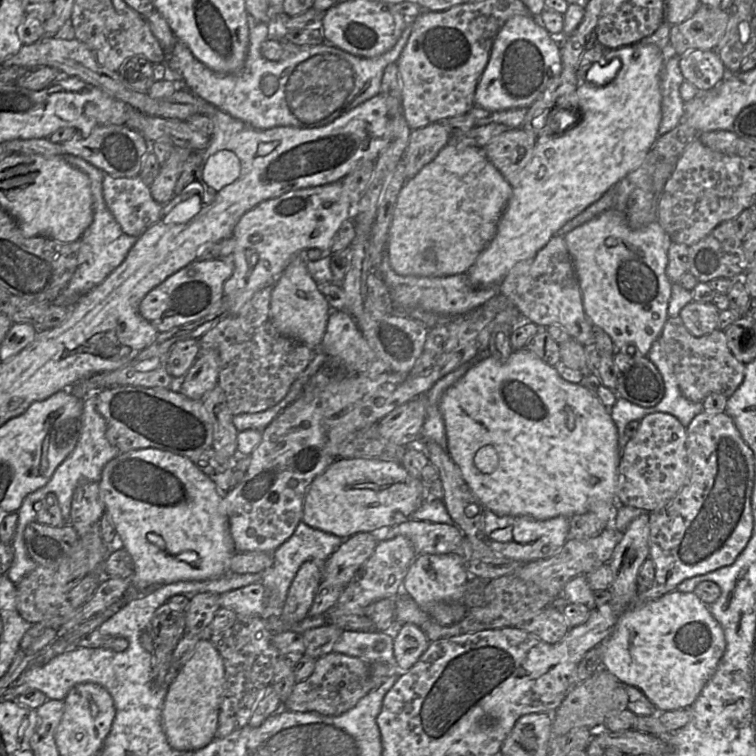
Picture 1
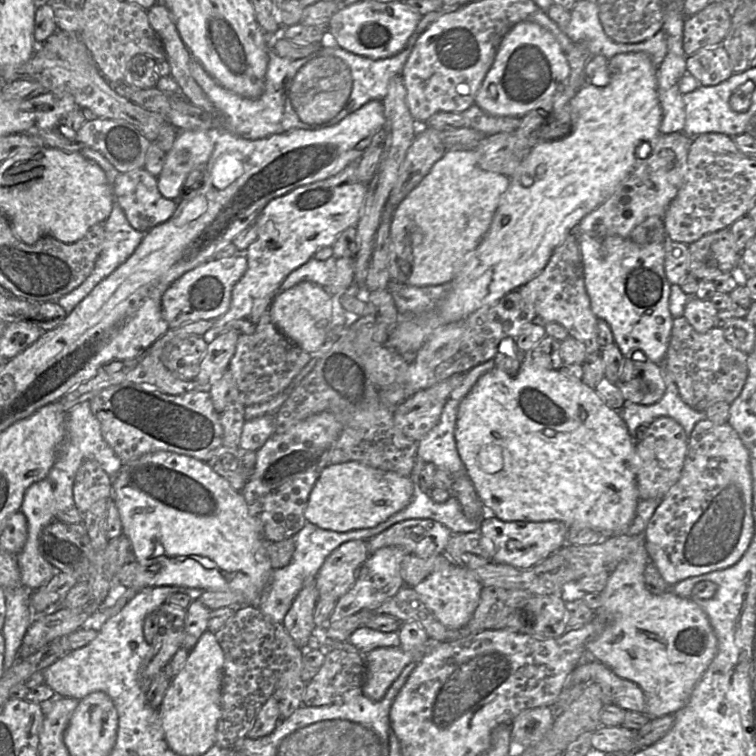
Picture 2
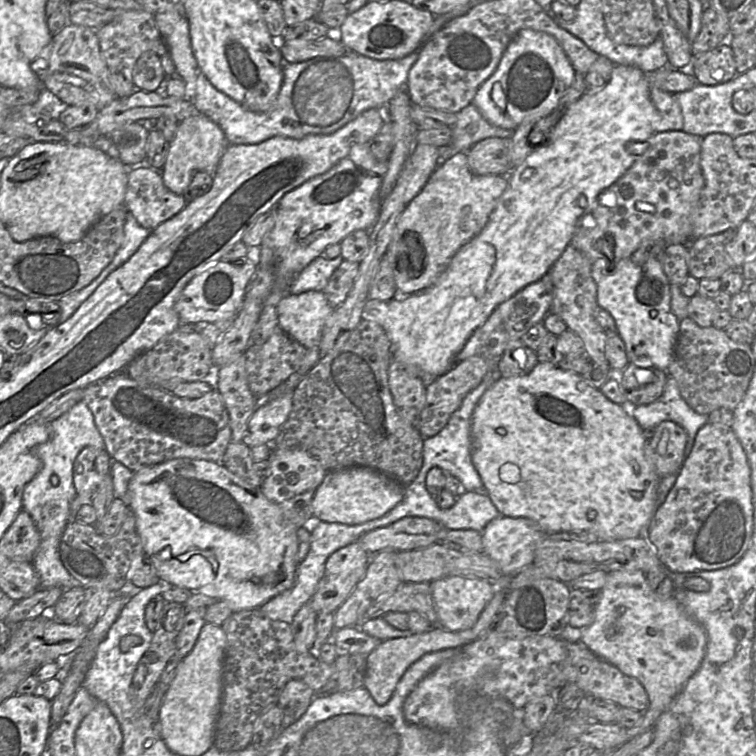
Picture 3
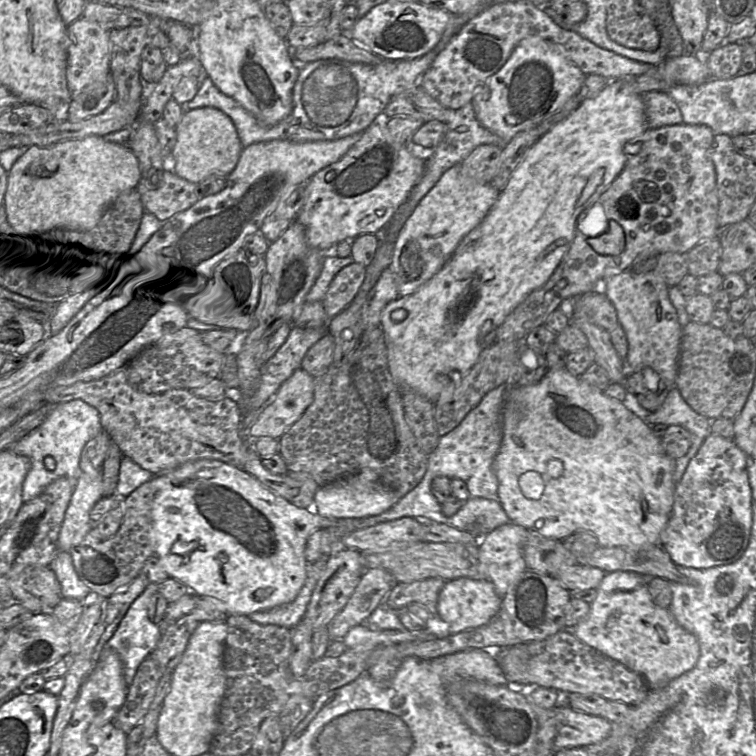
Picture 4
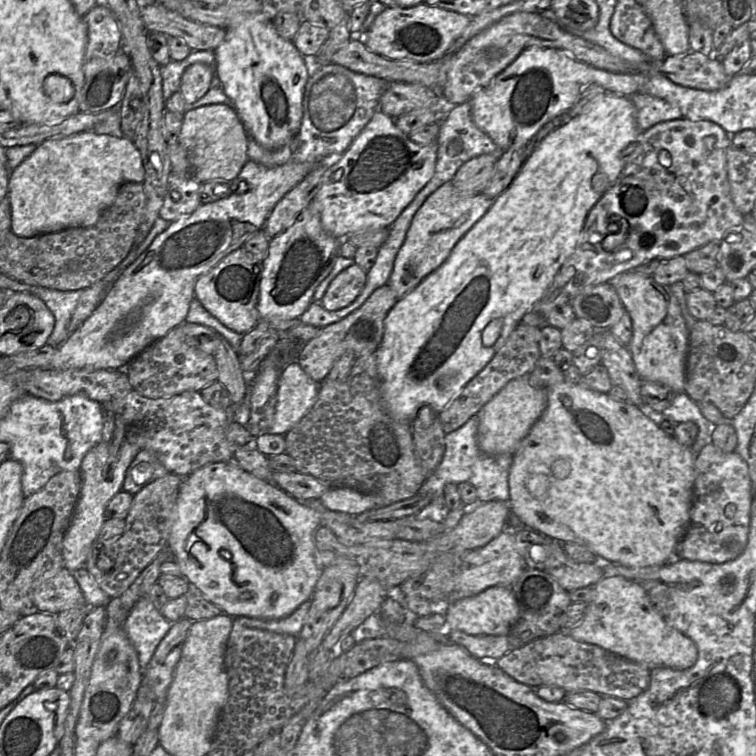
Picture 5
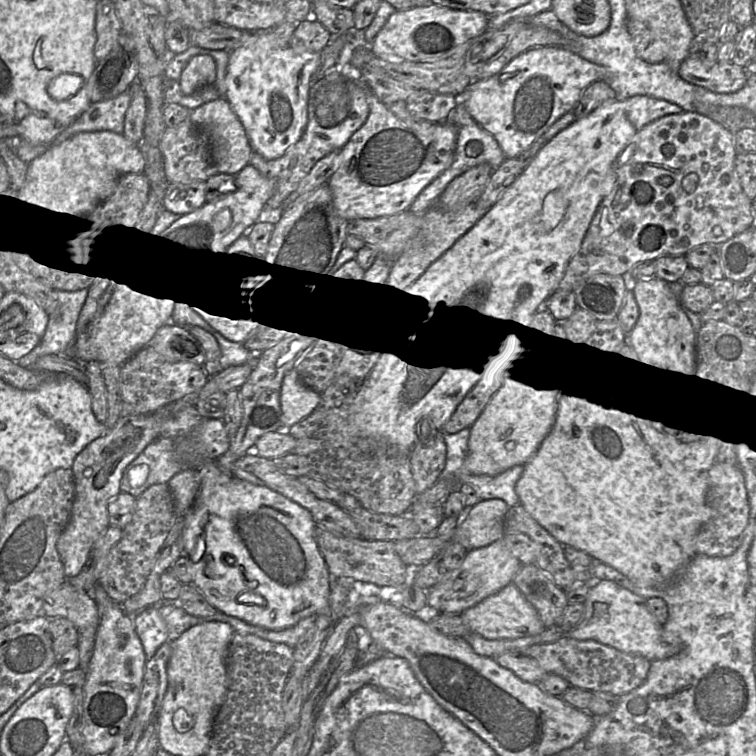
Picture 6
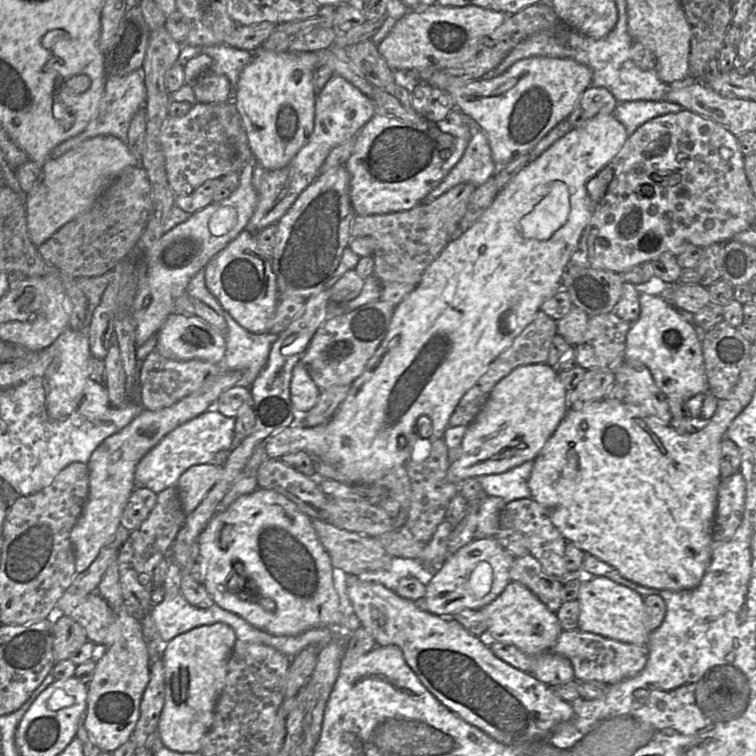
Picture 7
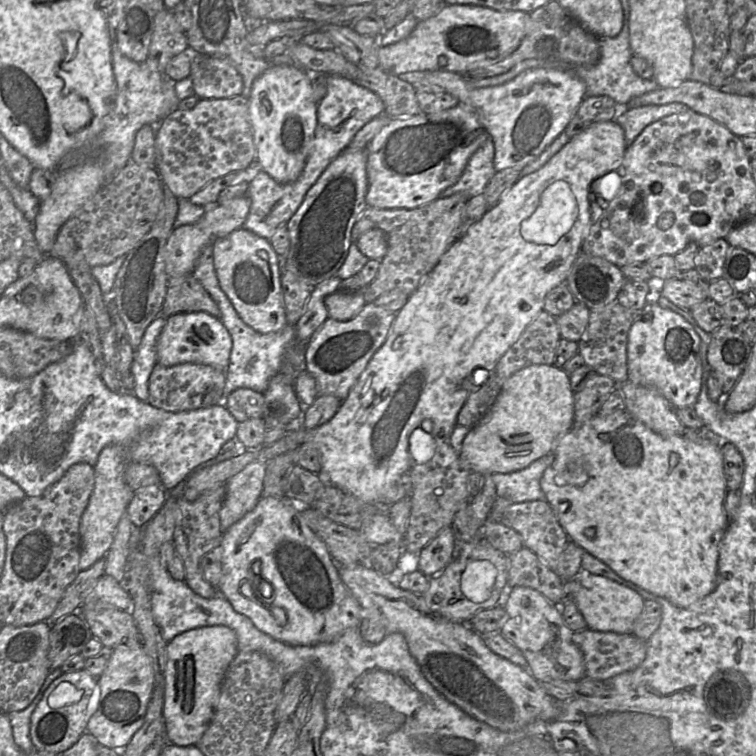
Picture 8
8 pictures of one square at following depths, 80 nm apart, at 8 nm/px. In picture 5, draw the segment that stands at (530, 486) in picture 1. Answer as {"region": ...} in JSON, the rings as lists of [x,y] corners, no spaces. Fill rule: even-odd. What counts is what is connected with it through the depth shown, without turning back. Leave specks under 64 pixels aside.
{"region":[[[567,379],[546,388],[546,391],[548,401],[545,410],[512,455],[513,460],[508,477],[508,506],[511,515],[523,527],[561,544],[575,542],[586,545],[596,554],[599,562],[612,562],[629,568],[645,568],[663,566],[677,558],[677,547],[690,521],[696,461],[696,455],[691,447],[683,446],[672,435],[666,434],[646,417],[639,407],[628,401],[616,400],[607,393],[589,389]],[[532,474],[544,474],[548,479],[548,489],[540,498],[533,497],[526,488],[527,480]]]}

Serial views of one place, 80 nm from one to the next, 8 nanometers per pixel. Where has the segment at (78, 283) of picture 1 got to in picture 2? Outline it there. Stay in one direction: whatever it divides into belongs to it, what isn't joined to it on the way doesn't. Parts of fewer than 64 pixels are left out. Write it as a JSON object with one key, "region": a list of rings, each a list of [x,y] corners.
{"region":[[[117,203],[105,220],[105,241],[86,280],[56,303],[70,313],[104,278],[127,260],[141,243],[145,233],[135,230]]]}

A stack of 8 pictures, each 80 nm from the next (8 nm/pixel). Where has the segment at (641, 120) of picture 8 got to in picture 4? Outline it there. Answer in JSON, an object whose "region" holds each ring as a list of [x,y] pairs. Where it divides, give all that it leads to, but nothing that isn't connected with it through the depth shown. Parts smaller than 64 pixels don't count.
{"region":[[[650,91],[643,94],[642,99],[649,129],[684,123],[677,103],[667,92]]]}

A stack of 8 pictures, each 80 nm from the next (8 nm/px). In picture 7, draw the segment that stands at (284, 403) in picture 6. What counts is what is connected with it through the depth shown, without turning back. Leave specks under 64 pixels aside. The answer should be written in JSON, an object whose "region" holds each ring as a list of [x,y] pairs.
{"region":[[[298,362],[292,370],[290,382],[290,399],[293,409],[298,414],[305,414],[316,404],[319,393],[319,389],[306,369]]]}

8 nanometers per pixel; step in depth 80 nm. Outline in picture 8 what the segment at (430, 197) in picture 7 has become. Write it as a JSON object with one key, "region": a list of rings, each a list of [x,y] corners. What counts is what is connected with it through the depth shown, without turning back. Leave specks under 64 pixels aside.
{"region":[[[489,137],[470,157],[458,181],[445,189],[441,197],[457,193],[463,193],[470,197],[483,194],[488,182],[496,172],[494,152],[494,142]]]}

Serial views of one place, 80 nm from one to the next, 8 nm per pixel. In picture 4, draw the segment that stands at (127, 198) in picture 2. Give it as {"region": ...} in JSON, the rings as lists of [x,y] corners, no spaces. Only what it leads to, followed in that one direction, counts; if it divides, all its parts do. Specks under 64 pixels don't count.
{"region":[[[168,170],[164,171],[157,185],[141,177],[135,189],[140,195],[145,213],[156,216],[161,222],[187,210],[198,201],[195,184]]]}

